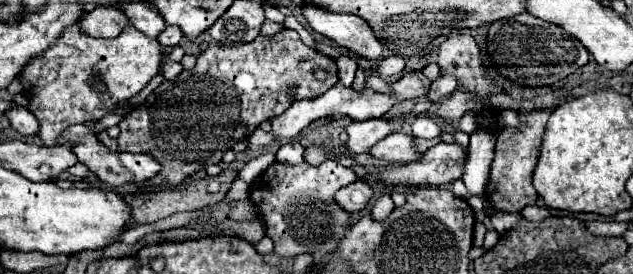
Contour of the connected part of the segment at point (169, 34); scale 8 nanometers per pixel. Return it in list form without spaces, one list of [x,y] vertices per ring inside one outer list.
[[[167,26],[167,28],[161,32],[161,36],[157,38],[157,42],[163,44],[163,46],[177,46],[181,38],[183,38],[183,32],[181,32],[179,26]]]

